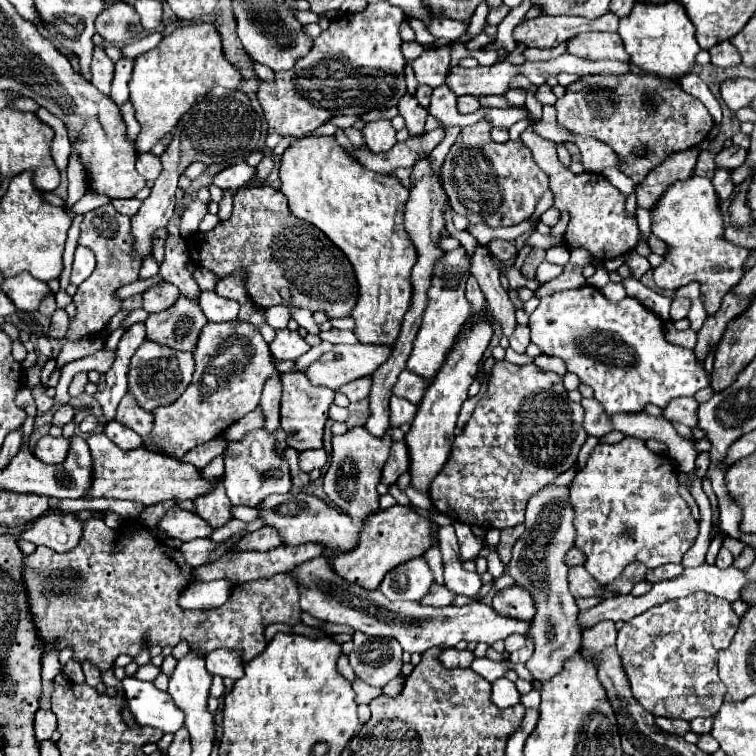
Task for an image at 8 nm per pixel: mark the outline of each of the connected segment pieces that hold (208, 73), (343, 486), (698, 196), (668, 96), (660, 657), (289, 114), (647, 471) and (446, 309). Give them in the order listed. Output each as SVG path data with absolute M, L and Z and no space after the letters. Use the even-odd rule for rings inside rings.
M193 23L177 27L171 35L163 37L155 49L139 55L133 65L129 89L135 107L135 119L141 125L141 133L135 141L137 151L149 151L157 141L171 133L179 117L189 111L195 97L205 95L217 85L241 87L241 83L243 75L225 59L221 35L213 23Z
M355 427L347 431L345 435L333 437L333 453L331 453L331 467L323 477L323 487L327 497L341 507L343 513L347 513L353 519L359 519L361 523L379 511L379 493L377 485L381 483L381 471L389 457L391 447L391 431L387 431L385 439L373 437L363 427Z
M695 175L693 179L673 183L653 207L651 221L653 235L663 239L667 245L663 263L653 269L655 285L675 291L691 281L697 281L701 285L707 315L715 315L725 293L729 293L743 279L745 261L751 255L751 249L737 247L725 239L723 211L721 203L717 203L717 193L711 179Z
M631 73L621 77L579 77L577 83L567 87L565 97L557 99L555 109L557 121L571 133L591 135L607 143L619 157L619 171L635 183L641 183L641 179L645 179L645 175L653 167L661 165L671 153L691 149L703 143L713 129L713 117L701 101L687 95L677 83L661 83L661 79L653 79L653 75ZM647 87L655 87L657 111L653 111L653 115L645 111L645 99L641 99ZM635 147L645 147L647 155L633 155Z
M693 593L685 599L657 605L643 615L627 621L617 633L617 651L623 659L623 667L627 671L635 699L649 713L661 717L685 721L691 721L695 717L713 717L719 711L725 693L725 685L717 675L717 653L729 647L733 635L737 633L737 627L739 617L731 605L725 599L717 599L705 593Z
M387 1L371 3L361 13L333 19L329 29L315 39L309 55L299 59L293 69L275 73L275 83L259 83L259 103L265 111L269 133L305 137L319 125L325 125L335 111L341 111L341 115L361 115L373 109L395 107L407 93L407 61L401 53L403 39L399 35L403 19L405 13Z
M625 437L623 441L609 445L599 443L589 455L585 467L571 483L571 505L575 509L575 547L587 555L585 569L599 583L613 583L629 563L643 563L649 569L665 563L681 563L685 551L695 543L699 523L693 519L689 505L677 491L677 471L671 459L647 449L645 441L637 437Z
M459 245L457 249L449 251L447 257L437 261L437 265L433 269L431 287L427 291L429 301L423 311L423 325L415 337L413 353L407 361L407 369L413 373L419 373L427 381L433 381L433 377L437 375L439 367L443 365L449 349L453 347L461 327L465 325L465 321L471 315L471 305L465 297L465 283L469 279L469 267L471 267L471 263L467 259L467 251L463 245Z

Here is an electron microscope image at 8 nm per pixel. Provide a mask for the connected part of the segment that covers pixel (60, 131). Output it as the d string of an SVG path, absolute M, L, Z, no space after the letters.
M43 107L37 111L37 115L55 129L55 137L53 137L53 143L51 143L51 157L55 159L57 167L59 169L65 169L67 167L67 161L69 161L69 153L71 153L71 143L69 143L69 137L67 137L67 131L65 131L65 125L61 123L61 119L57 119L55 115L51 115L49 111L45 111Z

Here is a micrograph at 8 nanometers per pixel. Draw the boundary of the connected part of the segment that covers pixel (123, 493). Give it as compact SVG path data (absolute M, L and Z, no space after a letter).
M103 433L91 435L87 439L87 443L89 443L91 455L93 455L93 483L91 483L89 493L85 495L87 499L93 499L93 497L127 499L127 501L141 503L145 507L151 507L151 505L157 505L157 503L163 503L169 499L181 503L181 501L187 501L187 499L193 501L193 499L205 495L219 481L217 477L205 479L201 475L201 469L191 467L189 463L177 461L167 455L151 453L143 447L123 451Z

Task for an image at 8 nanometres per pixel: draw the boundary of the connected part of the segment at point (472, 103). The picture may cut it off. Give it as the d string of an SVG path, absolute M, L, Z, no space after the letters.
M465 95L457 99L457 109L461 114L470 114L481 107L476 97Z

